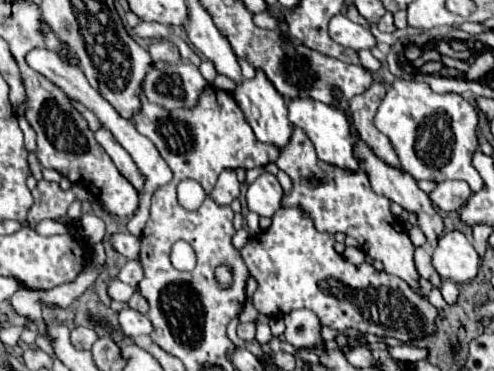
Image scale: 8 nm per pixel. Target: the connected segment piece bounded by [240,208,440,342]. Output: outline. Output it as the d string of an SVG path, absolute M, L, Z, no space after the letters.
M278 208L272 216L272 224L268 230L260 232L258 236L250 238L246 246L240 248L240 254L244 262L248 264L250 274L258 282L258 290L254 294L256 310L270 316L280 318L286 316L290 310L298 308L310 308L320 318L322 326L344 330L344 328L356 328L362 334L376 334L378 338L398 338L402 342L420 340L426 336L432 336L436 332L436 320L440 318L438 308L434 308L424 296L420 296L416 290L412 290L404 280L398 276L378 272L372 268L372 264L350 264L344 256L340 256L334 250L334 236L322 234L314 228L312 220L298 208Z

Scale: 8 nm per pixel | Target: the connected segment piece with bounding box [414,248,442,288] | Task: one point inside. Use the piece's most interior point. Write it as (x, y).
(421, 257)

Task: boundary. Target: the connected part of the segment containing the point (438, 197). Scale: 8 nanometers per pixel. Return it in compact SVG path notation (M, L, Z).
M446 180L446 182L438 182L436 190L430 192L430 200L436 208L444 210L444 212L452 212L452 210L460 210L466 200L470 198L470 186L462 180Z

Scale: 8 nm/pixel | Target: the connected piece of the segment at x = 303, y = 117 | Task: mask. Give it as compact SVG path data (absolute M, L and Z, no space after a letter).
M292 98L286 106L290 122L300 126L306 132L306 136L314 142L320 160L346 170L358 170L358 160L354 158L354 138L350 136L350 124L346 116L340 114L340 110L322 102L314 102L314 98Z

